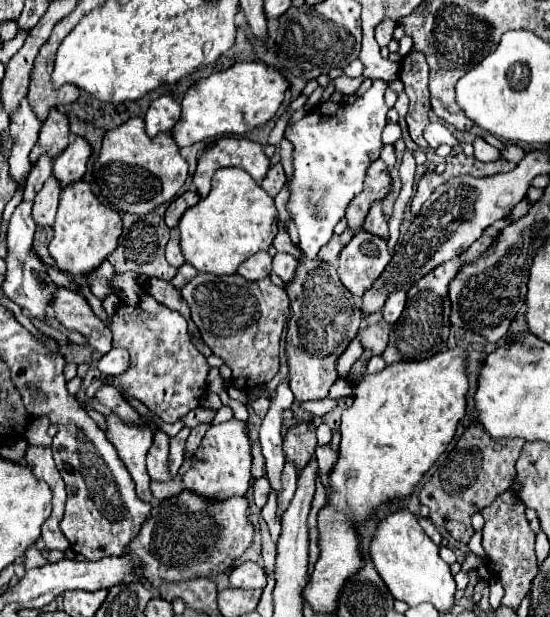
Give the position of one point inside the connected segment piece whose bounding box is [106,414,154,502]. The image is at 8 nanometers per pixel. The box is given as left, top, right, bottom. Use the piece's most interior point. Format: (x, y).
(132, 443)

